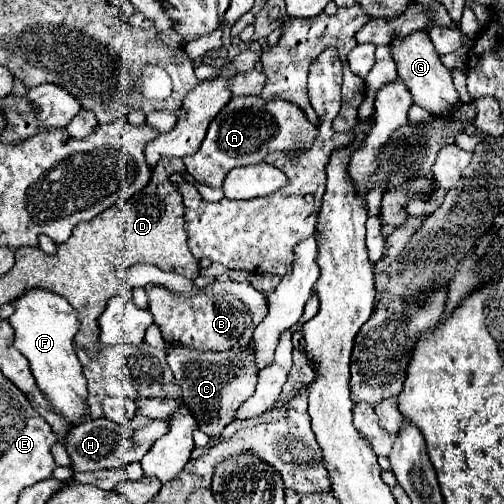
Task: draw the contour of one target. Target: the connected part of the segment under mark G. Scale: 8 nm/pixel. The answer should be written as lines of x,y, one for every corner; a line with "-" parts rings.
415,32
413,36
393,36
393,44
389,44
389,48
393,48
393,60
397,64
397,74
409,88
413,102
431,114
447,116
453,110
453,106
459,102
459,94
453,86
451,70
443,66
441,56
433,48
433,44
429,44
429,36
425,32

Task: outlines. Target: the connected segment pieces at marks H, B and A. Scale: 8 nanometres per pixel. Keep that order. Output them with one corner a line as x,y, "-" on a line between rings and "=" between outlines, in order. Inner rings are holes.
135,414
131,424
127,426
113,424
107,418
97,418
97,420
89,420
85,424
73,426
65,438
65,450
73,462
71,472
93,472
93,470
119,468
119,466
137,462
147,454
147,450
155,444
155,440
165,436
167,432
169,432
167,422
153,420
141,414
=
227,282
227,300
217,300
207,292
193,298
183,298
167,292
161,286
145,286
149,296
149,312
161,330
167,344
181,344
187,348
205,350
231,350
233,346
247,348
253,336
253,328
265,318
265,296
257,292
249,282
=
233,96
229,104
215,116
209,124
207,136
201,148
193,156
185,156
183,164
187,172
201,184
221,188
223,178
231,168
251,166
265,160
271,152
297,152
309,148
317,136
317,126
313,126
305,112
287,100
263,100
261,96

